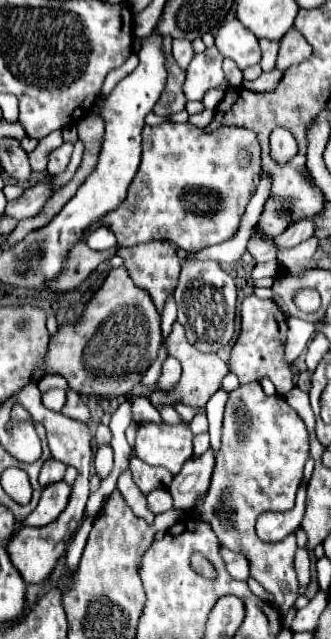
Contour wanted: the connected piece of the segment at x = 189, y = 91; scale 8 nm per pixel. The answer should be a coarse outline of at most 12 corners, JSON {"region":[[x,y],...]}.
{"region":[[217,46],[193,56],[183,92],[201,100],[223,80]]}

